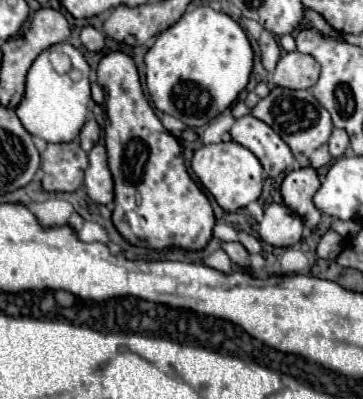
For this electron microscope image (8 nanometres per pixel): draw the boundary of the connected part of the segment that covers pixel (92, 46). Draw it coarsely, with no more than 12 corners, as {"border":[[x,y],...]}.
{"border":[[86,27],[80,33],[82,45],[90,53],[104,51],[104,33]]}

